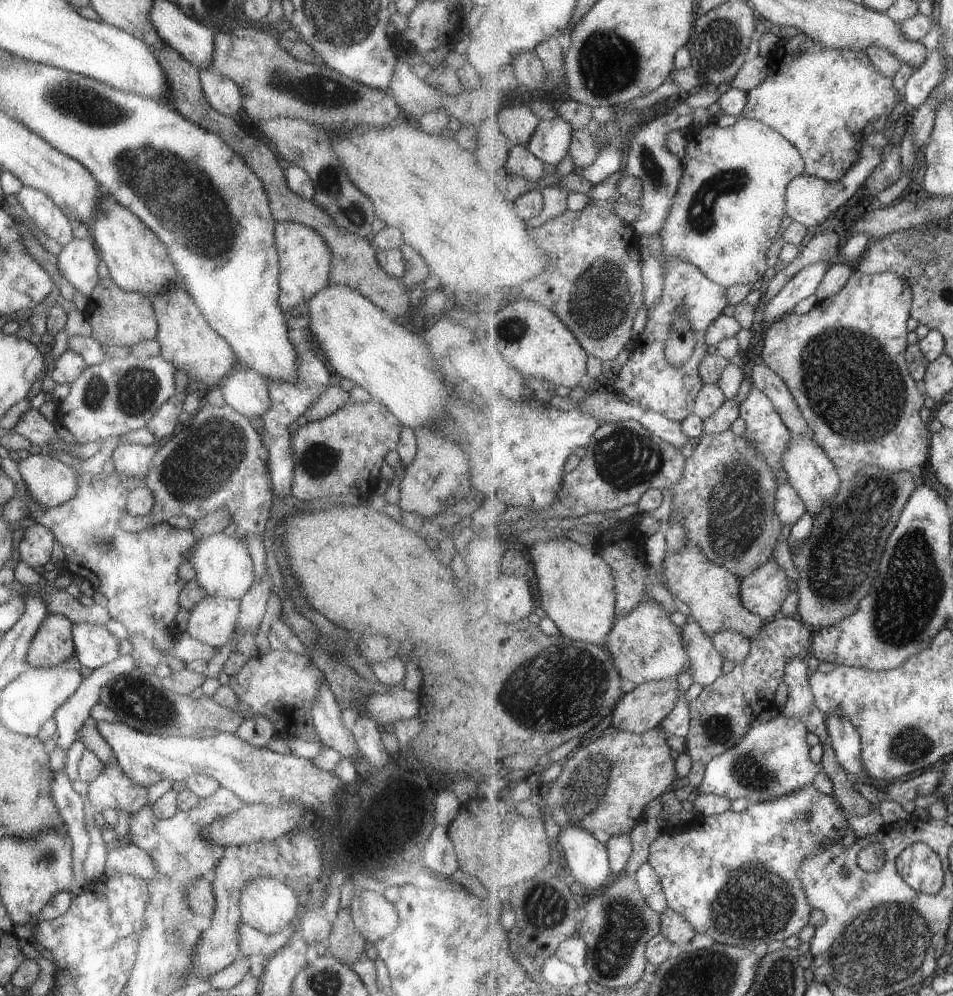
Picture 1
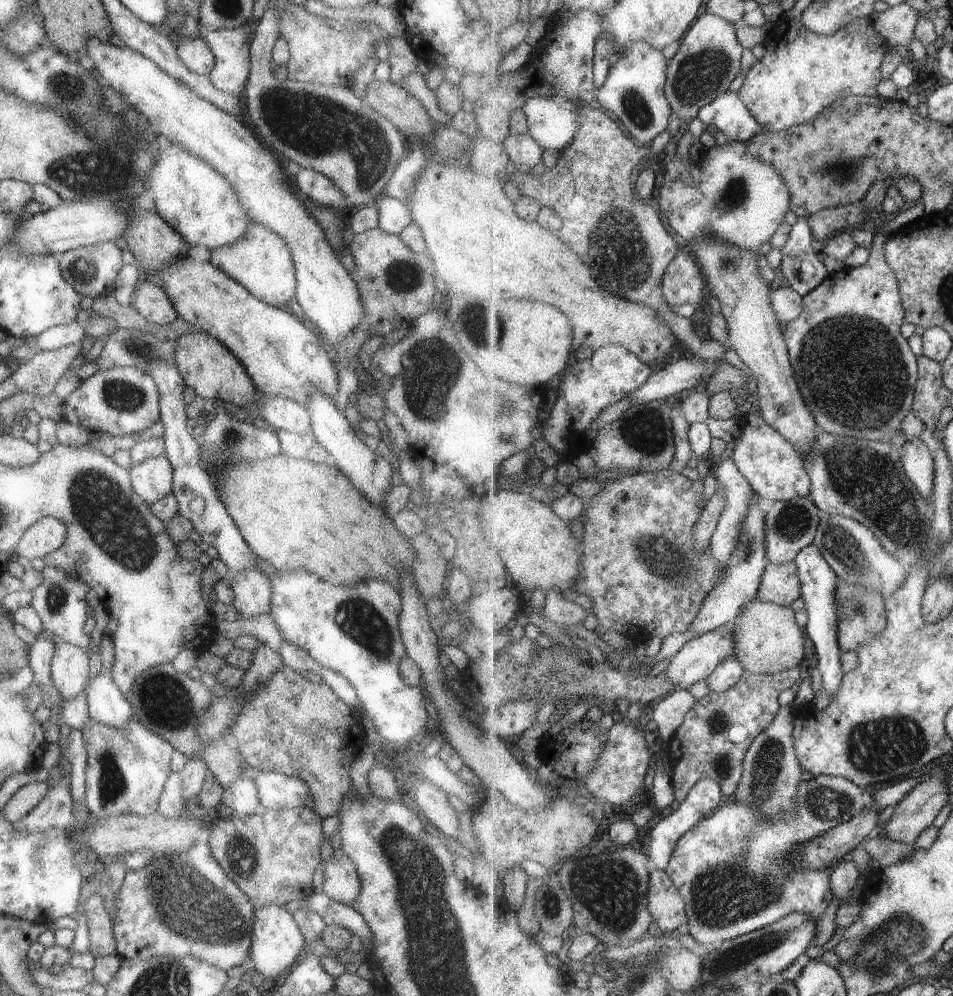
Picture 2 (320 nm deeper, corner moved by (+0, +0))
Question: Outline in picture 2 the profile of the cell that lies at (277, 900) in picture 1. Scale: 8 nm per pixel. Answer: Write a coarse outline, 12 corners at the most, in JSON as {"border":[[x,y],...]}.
{"border":[[265,904],[251,920],[252,970],[287,972],[304,949],[293,916]]}

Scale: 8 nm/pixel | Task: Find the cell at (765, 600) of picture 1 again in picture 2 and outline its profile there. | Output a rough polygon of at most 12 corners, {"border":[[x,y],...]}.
{"border":[[770,562],[757,599],[790,607],[802,598],[796,564]]}

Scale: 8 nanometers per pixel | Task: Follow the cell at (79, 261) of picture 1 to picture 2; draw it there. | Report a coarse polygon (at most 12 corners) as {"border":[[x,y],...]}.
{"border":[[102,241],[60,254],[59,272],[81,297],[109,291],[121,250]]}

